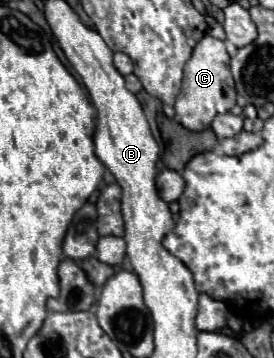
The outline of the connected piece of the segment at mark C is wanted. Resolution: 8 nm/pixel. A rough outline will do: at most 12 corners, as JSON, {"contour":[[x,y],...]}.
{"contour":[[204,35],[184,67],[178,121],[204,131],[236,105],[224,41]]}

